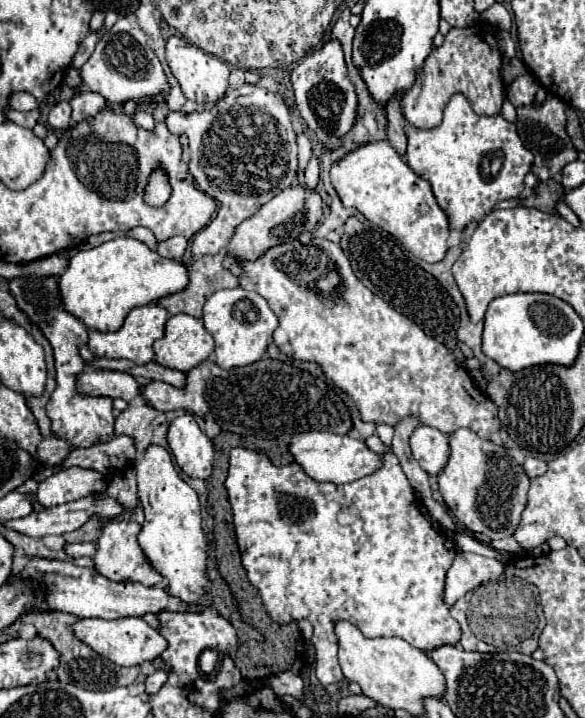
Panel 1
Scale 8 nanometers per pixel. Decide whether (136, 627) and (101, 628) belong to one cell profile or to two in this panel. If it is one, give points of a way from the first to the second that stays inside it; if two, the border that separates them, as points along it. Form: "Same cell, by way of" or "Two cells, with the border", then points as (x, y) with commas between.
Same cell, by way of (123, 628)

